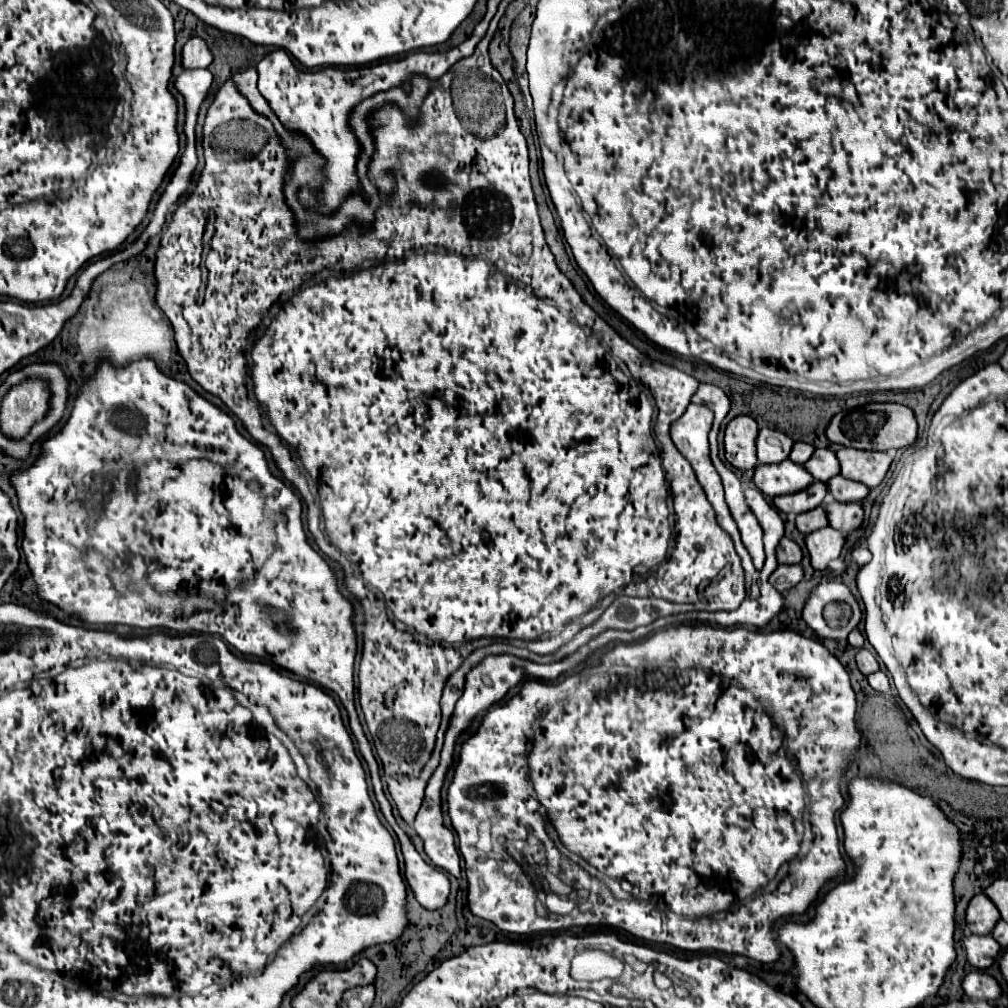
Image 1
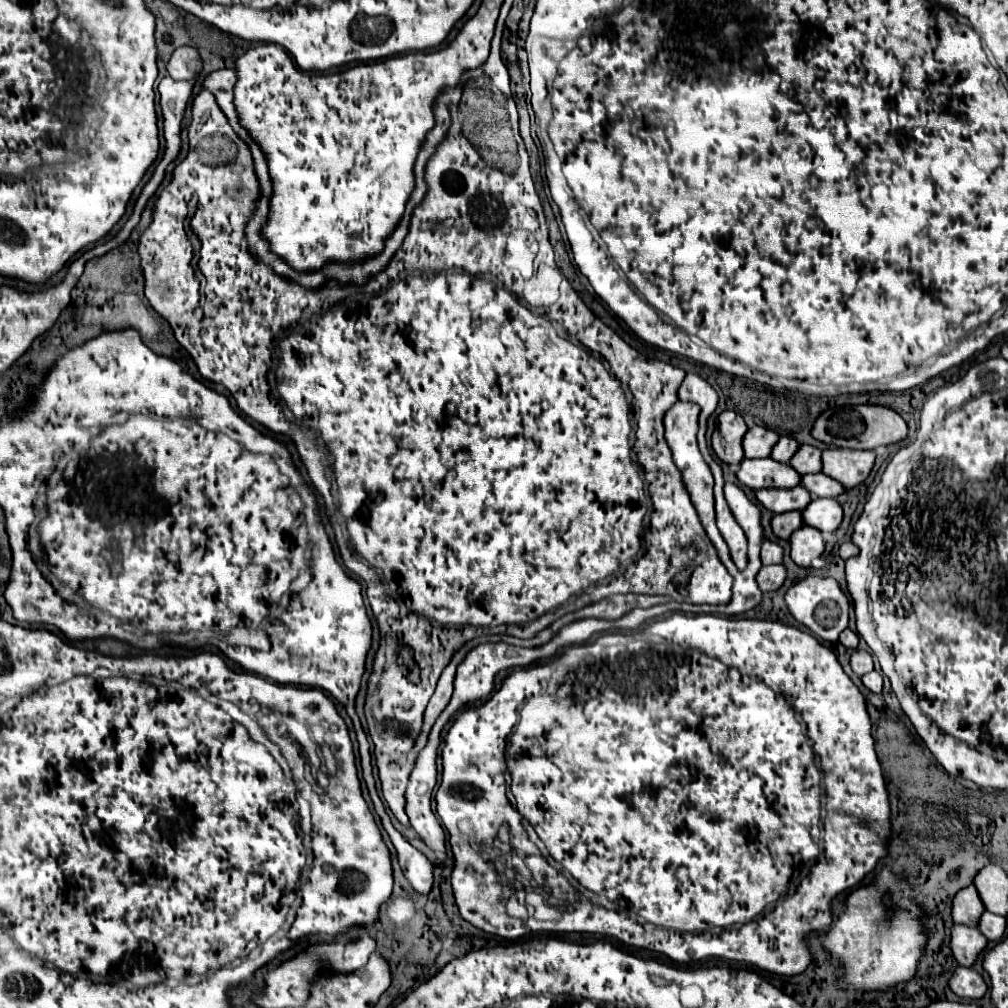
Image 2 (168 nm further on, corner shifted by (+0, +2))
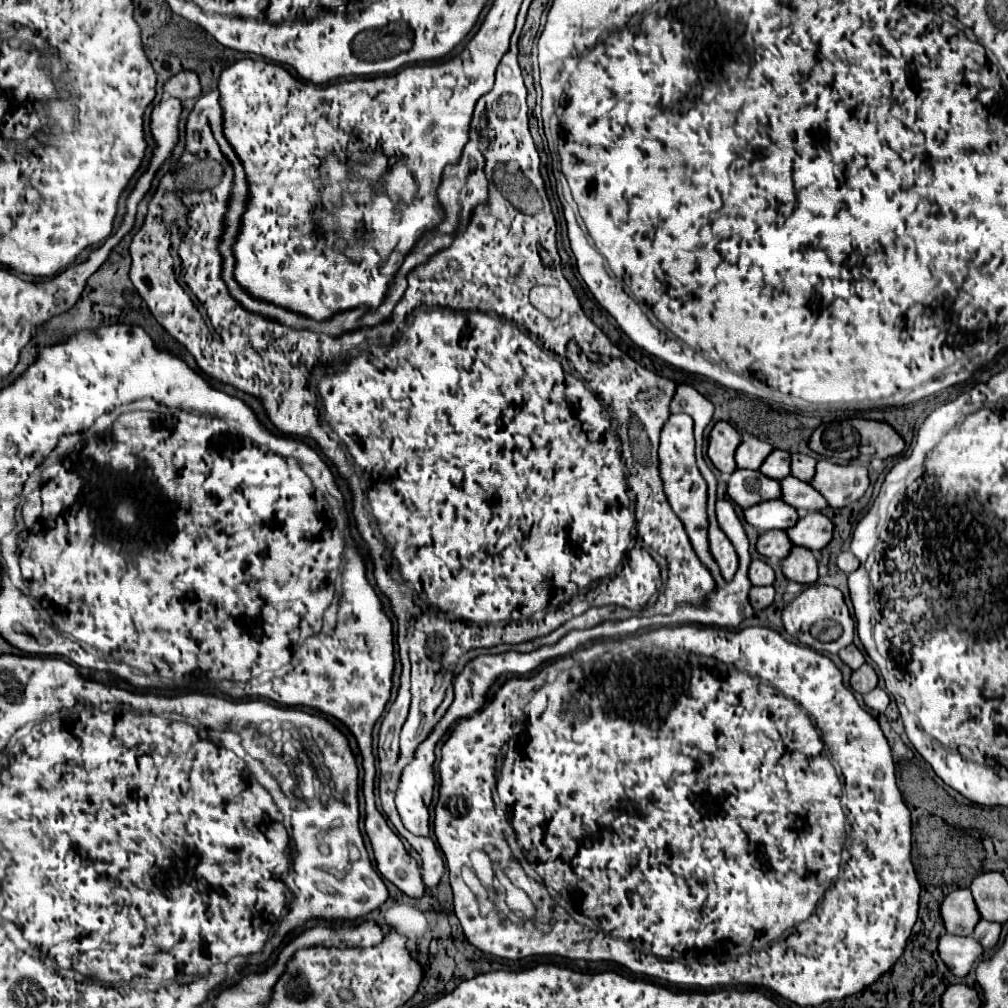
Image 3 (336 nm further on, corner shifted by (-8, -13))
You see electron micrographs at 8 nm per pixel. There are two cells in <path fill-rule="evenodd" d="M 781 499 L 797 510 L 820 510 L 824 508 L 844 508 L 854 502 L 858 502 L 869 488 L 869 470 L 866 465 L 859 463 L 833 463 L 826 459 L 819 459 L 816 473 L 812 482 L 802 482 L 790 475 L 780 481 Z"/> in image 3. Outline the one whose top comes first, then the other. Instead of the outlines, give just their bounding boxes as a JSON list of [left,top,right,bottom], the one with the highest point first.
[[811,459,869,508],[780,475,829,510]]

